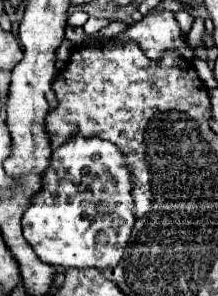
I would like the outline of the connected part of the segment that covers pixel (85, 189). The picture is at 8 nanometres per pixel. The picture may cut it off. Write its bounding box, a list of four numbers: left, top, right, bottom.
[22,137,134,269]

